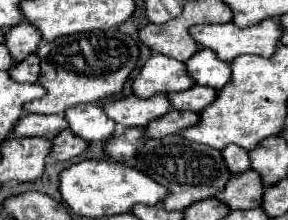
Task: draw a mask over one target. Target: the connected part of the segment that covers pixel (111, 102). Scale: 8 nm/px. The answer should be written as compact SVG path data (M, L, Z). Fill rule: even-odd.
M130 95L124 99L108 99L102 103L102 109L118 127L144 127L146 123L166 115L170 103L166 95L154 95L148 99Z

